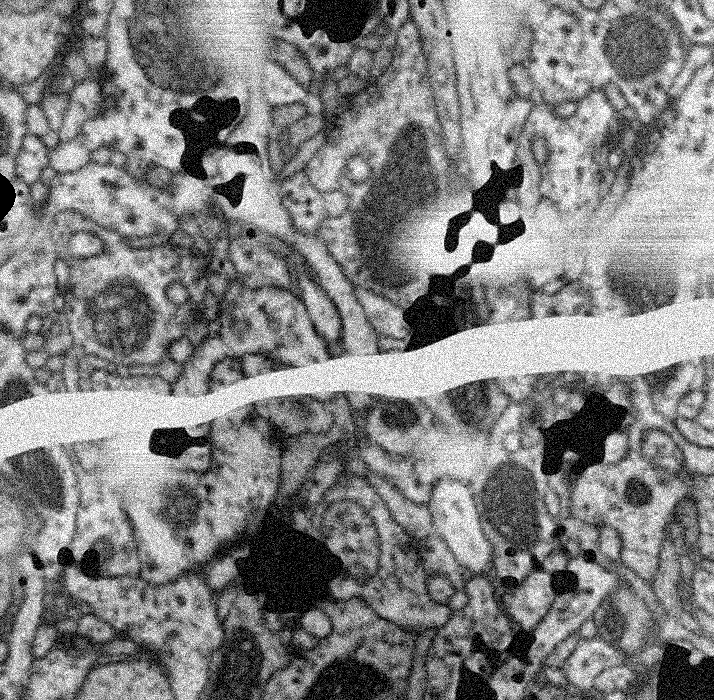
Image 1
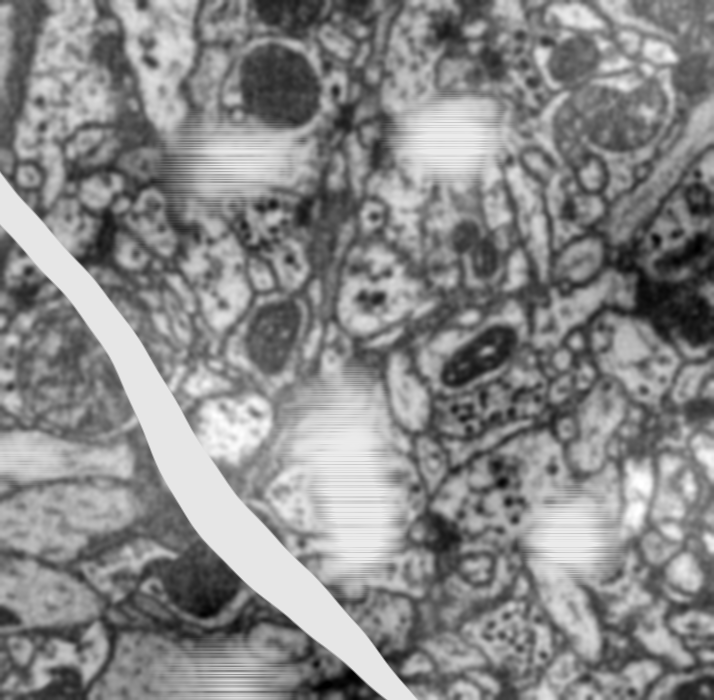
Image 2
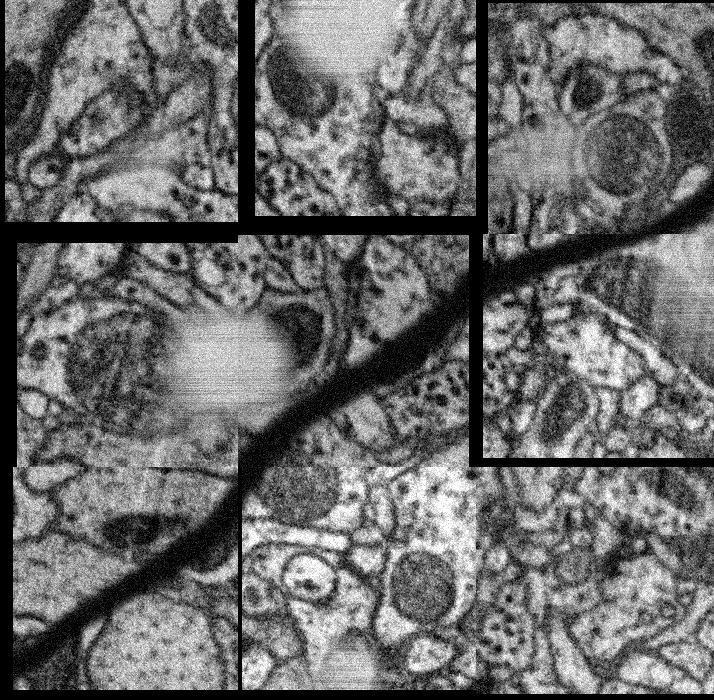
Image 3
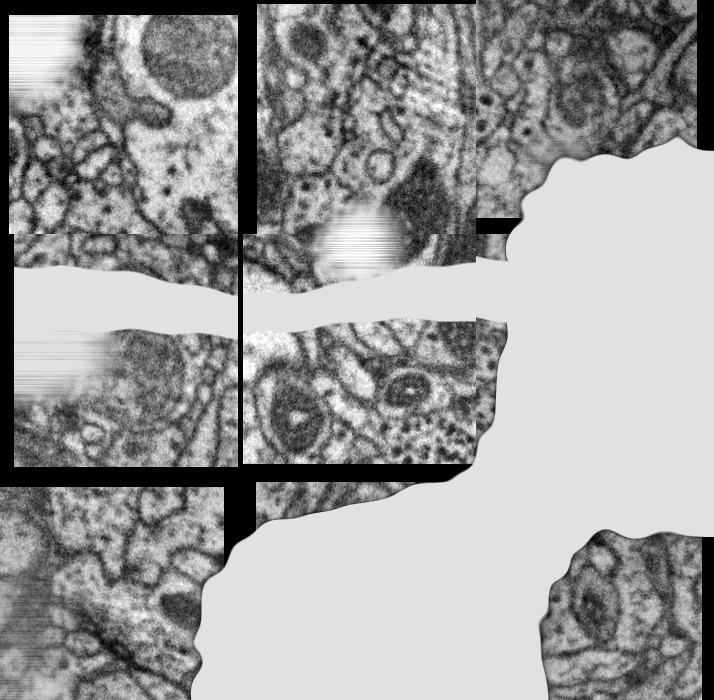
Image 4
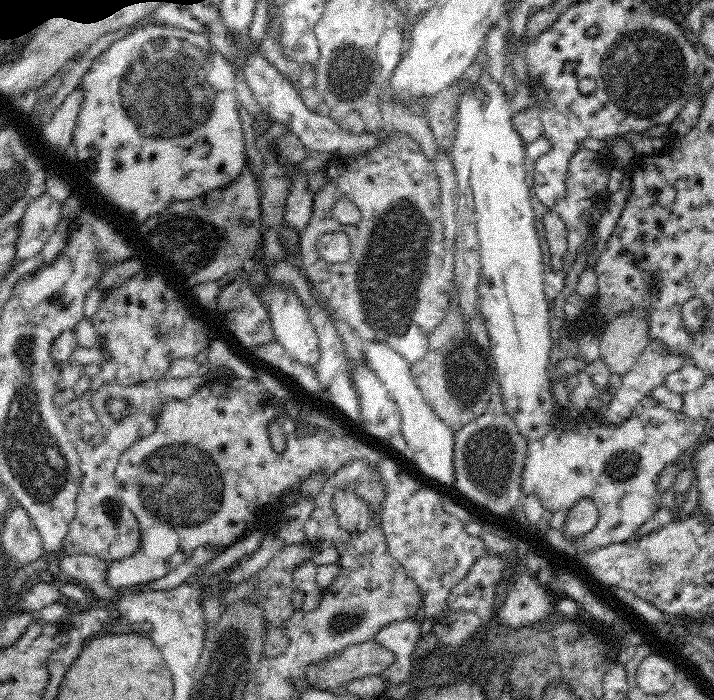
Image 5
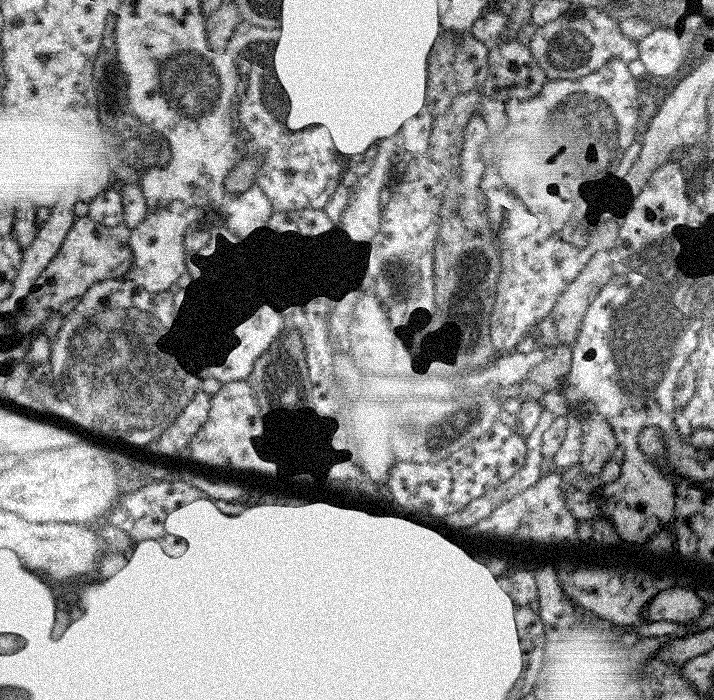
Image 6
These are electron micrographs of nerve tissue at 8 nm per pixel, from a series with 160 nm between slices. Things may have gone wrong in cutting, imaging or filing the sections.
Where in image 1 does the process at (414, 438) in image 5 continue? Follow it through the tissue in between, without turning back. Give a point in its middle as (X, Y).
(455, 517)

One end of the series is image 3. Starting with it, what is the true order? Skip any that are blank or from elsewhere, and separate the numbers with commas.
3, 2, 6, 4, 1, 5

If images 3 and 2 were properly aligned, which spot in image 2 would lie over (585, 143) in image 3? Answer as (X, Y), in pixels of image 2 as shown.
(560, 120)

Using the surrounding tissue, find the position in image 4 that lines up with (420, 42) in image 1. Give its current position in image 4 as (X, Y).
(445, 63)

